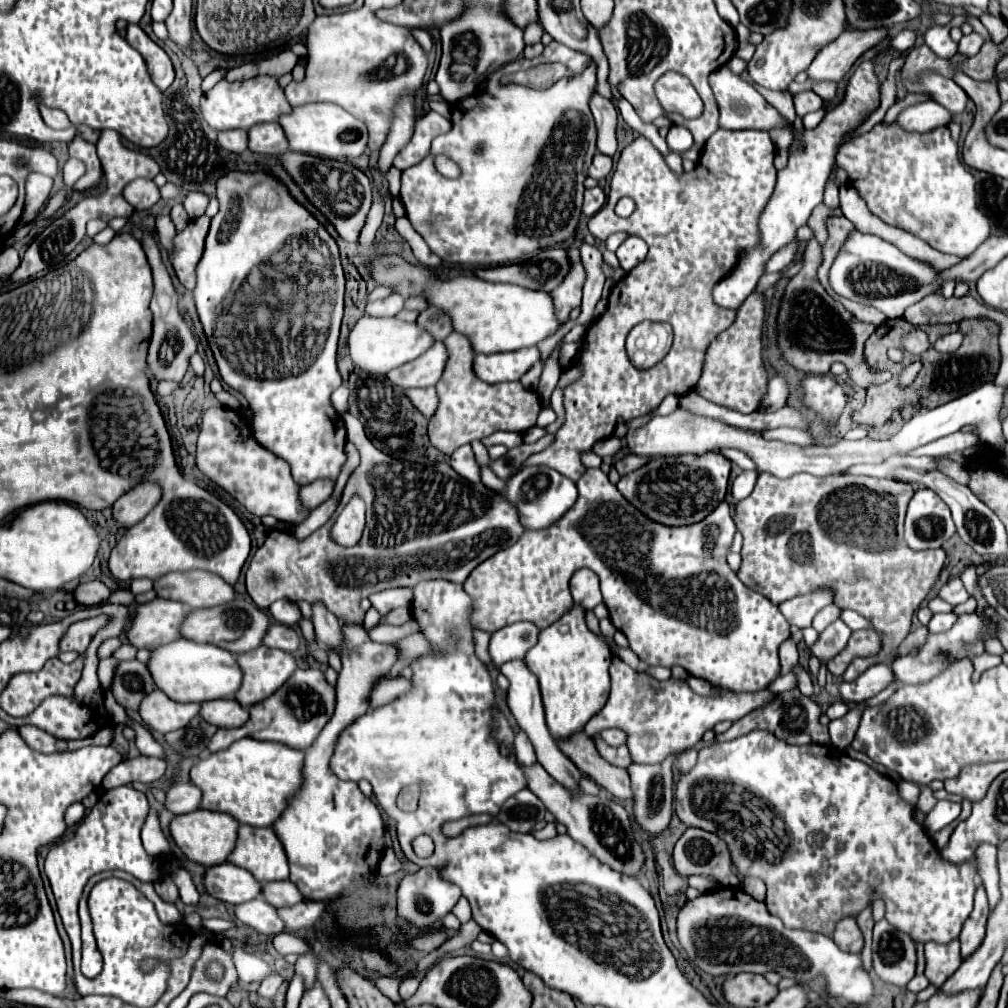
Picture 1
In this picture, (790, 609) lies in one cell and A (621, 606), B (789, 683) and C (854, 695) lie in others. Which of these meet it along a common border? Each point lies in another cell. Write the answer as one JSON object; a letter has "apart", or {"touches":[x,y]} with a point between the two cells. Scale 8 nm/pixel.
{"A":{"touches":[783,615]},"B":"apart","C":"apart"}

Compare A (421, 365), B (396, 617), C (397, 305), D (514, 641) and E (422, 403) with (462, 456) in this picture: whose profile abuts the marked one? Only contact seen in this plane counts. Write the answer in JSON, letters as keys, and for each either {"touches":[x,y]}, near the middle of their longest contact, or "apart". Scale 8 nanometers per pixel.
{"A":"apart","B":"apart","C":"apart","D":"apart","E":"apart"}

